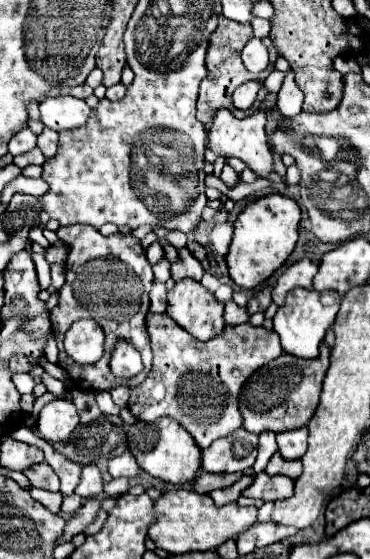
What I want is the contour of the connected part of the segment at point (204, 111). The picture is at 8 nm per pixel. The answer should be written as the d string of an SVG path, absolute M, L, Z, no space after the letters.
M220 16L220 24L218 24L218 28L216 28L212 40L210 40L210 48L208 48L208 52L206 52L208 76L202 80L202 84L200 84L200 94L198 94L198 112L196 112L196 118L204 124L206 134L210 132L210 126L212 126L212 120L214 120L214 112L218 112L220 108L230 110L236 118L248 118L252 112L256 112L256 108L250 108L250 110L246 110L246 112L236 110L236 108L232 106L232 88L240 86L242 82L254 80L254 78L266 80L266 76L268 76L268 74L272 72L272 68L274 68L274 62L276 62L276 58L278 58L278 52L276 52L276 48L274 48L274 44L272 44L270 38L262 38L262 42L266 44L266 48L268 48L268 52L270 52L270 64L268 64L268 68L266 68L264 72L260 72L260 74L248 72L248 70L244 68L242 60L240 60L240 52L242 52L242 48L246 46L246 42L248 42L252 36L254 36L254 34L252 34L252 26L250 26L250 24L236 24L234 20L226 20L224 16Z

